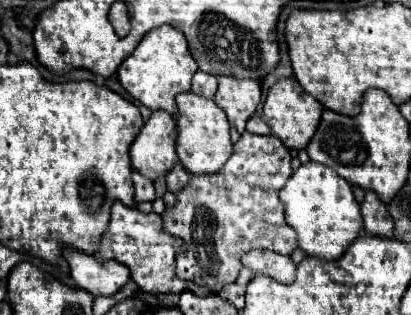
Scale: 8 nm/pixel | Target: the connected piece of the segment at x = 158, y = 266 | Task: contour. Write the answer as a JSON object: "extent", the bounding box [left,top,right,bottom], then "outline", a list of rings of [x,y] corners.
{"extent":[94,202,186,294],"outline":[[[122,202],[112,206],[112,216],[108,230],[102,238],[100,252],[94,256],[98,260],[116,260],[130,268],[132,280],[140,286],[142,292],[148,294],[180,294],[186,288],[186,280],[176,276],[176,256],[182,254],[182,240],[176,236],[168,236],[162,228],[162,218],[154,212],[142,214],[138,208],[128,208]]]}

